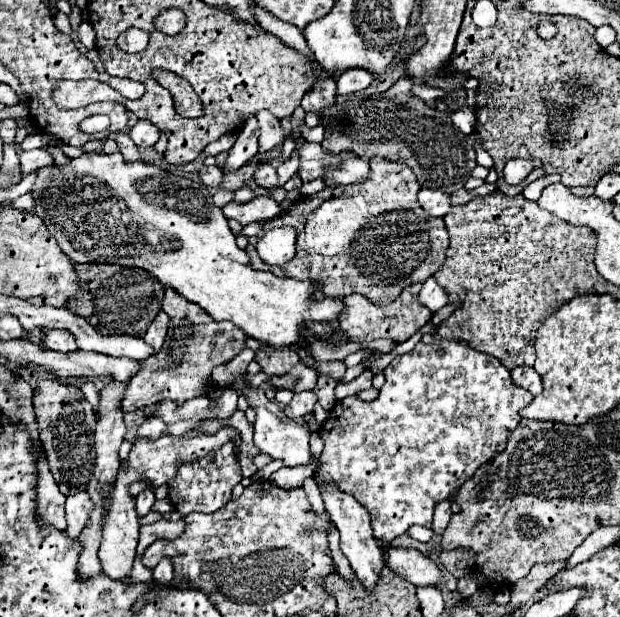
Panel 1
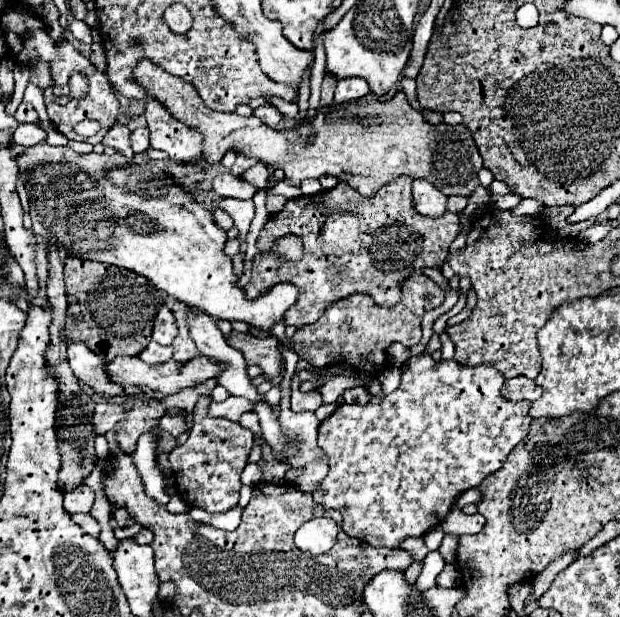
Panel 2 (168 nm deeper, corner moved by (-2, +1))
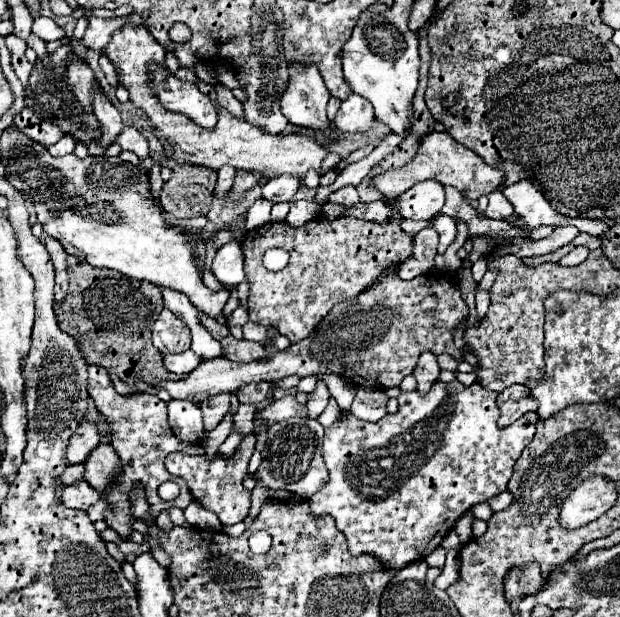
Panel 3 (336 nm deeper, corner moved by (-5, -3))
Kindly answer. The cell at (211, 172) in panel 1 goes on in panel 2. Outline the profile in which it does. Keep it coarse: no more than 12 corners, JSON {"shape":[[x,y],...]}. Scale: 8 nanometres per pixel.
{"shape":[[216,174],[214,192],[252,198],[256,188],[234,174]]}

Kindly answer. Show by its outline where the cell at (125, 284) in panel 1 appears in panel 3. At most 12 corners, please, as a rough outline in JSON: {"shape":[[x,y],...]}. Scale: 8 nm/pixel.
{"shape":[[67,256],[59,328],[123,382],[183,380],[151,328],[157,286]]}

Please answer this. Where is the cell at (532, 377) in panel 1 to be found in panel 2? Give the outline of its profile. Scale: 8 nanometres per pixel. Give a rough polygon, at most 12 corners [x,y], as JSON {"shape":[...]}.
{"shape":[[526,378],[506,380],[502,396],[506,400],[536,400],[542,388]]}

